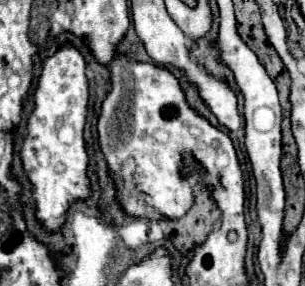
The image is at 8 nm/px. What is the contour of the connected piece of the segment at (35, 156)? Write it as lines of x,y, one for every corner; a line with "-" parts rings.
71,45
61,47
53,57
43,63
43,73
39,77
39,87
33,95
35,109
29,117
27,137
21,149
21,159
29,181
33,183
37,219
47,229
57,229
65,221
65,211
73,199
89,197
87,179
87,153
83,141
83,125
89,101
85,61
83,55

